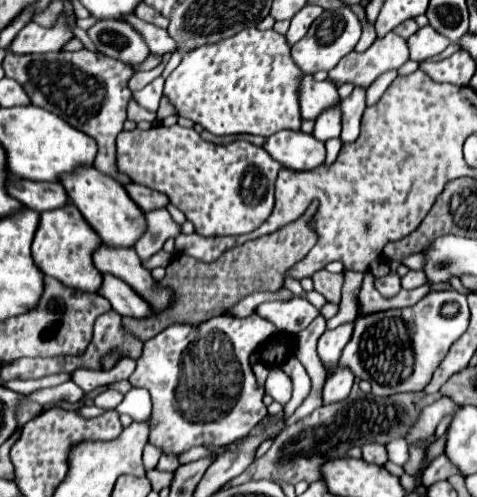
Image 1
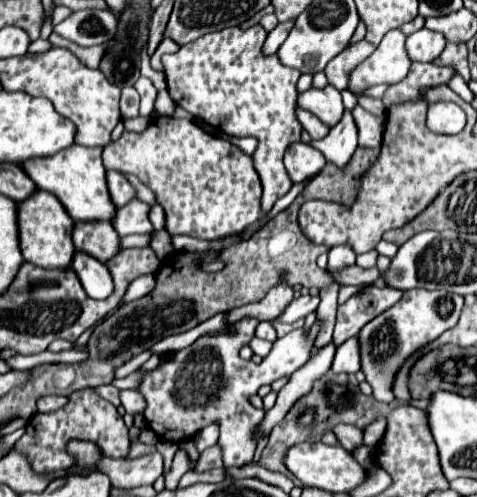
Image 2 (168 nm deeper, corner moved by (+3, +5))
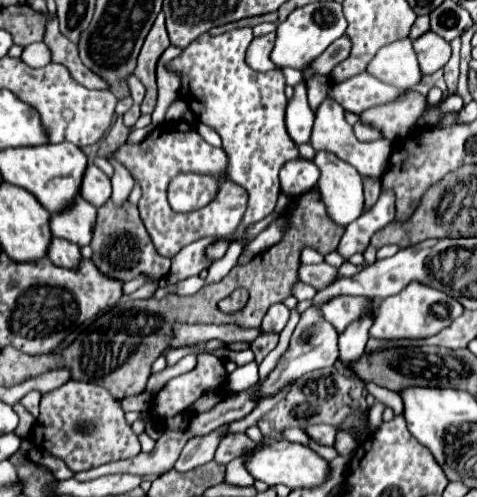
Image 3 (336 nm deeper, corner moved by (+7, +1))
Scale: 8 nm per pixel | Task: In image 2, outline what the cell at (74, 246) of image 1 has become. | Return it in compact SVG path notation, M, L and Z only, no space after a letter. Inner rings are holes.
M44 190L36 192L36 198L28 198L28 202L18 204L20 214L20 250L26 262L46 270L68 270L72 266L76 248L72 242L74 220L62 206L62 202Z

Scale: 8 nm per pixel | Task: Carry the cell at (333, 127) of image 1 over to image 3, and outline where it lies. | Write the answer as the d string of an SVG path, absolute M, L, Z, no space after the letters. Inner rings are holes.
M300 82L294 86L294 96L288 100L286 106L286 130L296 144L310 142L314 124L314 114L306 100L306 84Z

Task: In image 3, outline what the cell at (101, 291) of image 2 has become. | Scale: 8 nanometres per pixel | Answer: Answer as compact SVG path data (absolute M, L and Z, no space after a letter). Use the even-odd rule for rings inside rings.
M52 238L48 246L48 258L56 262L56 266L70 266L76 268L76 262L80 262L80 248L72 242L66 242L64 238Z

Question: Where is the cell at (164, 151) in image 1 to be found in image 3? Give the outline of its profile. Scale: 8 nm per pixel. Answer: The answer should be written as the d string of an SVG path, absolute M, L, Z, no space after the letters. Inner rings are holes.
M164 122L156 126L140 144L122 144L114 152L116 160L128 166L130 174L140 182L142 198L138 202L140 216L144 220L144 226L148 234L152 236L152 242L160 256L174 258L180 248L184 248L188 242L194 242L196 238L204 238L210 234L226 236L240 224L240 218L246 210L246 194L240 190L240 186L232 186L232 182L222 180L220 192L206 208L200 212L188 212L188 214L176 214L166 200L168 182L180 174L180 172L198 172L198 174L214 174L220 176L226 168L226 154L220 148L210 146L190 124L186 122Z

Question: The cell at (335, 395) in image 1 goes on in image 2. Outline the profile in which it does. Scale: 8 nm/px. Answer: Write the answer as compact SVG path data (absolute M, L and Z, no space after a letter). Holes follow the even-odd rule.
M350 338L342 346L338 346L334 362L332 362L332 372L334 374L354 374L360 370L360 352L356 346L356 338Z

